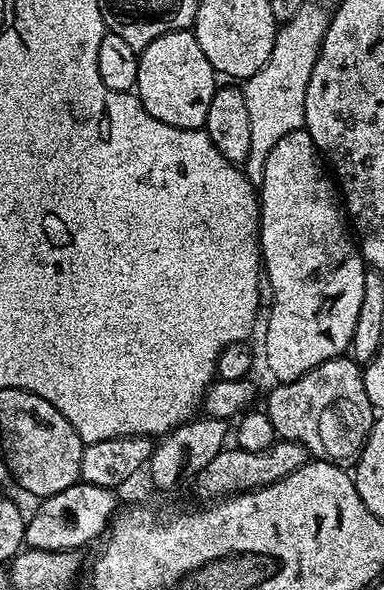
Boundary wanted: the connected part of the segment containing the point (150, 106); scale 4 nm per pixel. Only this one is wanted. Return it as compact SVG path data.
M191 30L167 31L162 37L150 41L150 45L139 52L139 57L134 91L140 96L140 104L146 109L146 113L150 113L150 117L158 117L158 121L166 121L166 125L182 129L203 128L206 109L210 109L210 101L218 86L218 73L212 68L210 61L206 61L206 53L202 53L202 45L198 45L195 34Z

